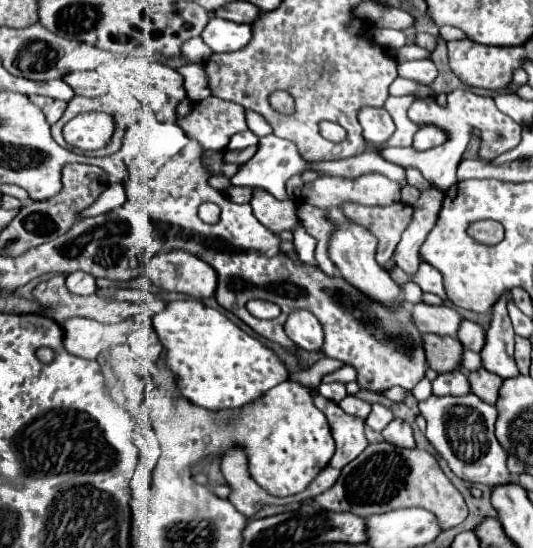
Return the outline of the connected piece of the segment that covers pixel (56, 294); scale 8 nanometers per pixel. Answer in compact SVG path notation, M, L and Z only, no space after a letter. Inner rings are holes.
M54 275L52 279L42 281L34 289L34 299L38 299L42 303L42 307L46 307L48 317L54 319L56 323L62 323L68 317L86 317L86 319L94 319L94 321L100 321L100 323L118 323L118 321L124 321L124 319L128 319L128 317L132 317L132 315L136 315L140 311L146 311L140 305L126 303L126 301L116 301L116 299L106 299L106 297L102 297L98 293L92 293L88 297L72 295L66 289L66 277L64 275Z

